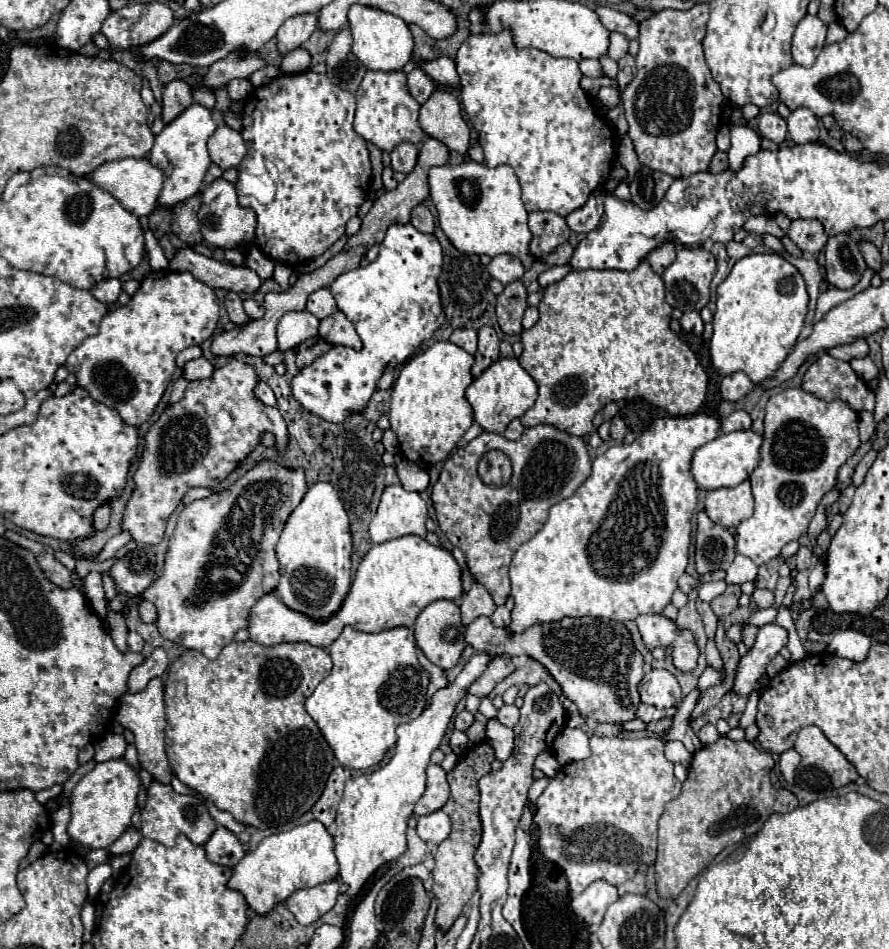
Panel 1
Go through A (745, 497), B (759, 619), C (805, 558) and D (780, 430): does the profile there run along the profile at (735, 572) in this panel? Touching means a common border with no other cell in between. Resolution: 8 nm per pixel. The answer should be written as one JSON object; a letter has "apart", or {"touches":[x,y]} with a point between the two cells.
{"A":"apart","B":"apart","C":"apart","D":{"touches":[748,557]}}

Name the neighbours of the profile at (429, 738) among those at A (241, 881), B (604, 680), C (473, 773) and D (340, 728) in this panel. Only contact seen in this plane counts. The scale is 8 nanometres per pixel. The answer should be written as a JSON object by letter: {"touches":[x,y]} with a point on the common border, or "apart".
{"A":{"touches":[334,854]},"B":{"touches":[484,652]},"C":"apart","D":{"touches":[406,722]}}

